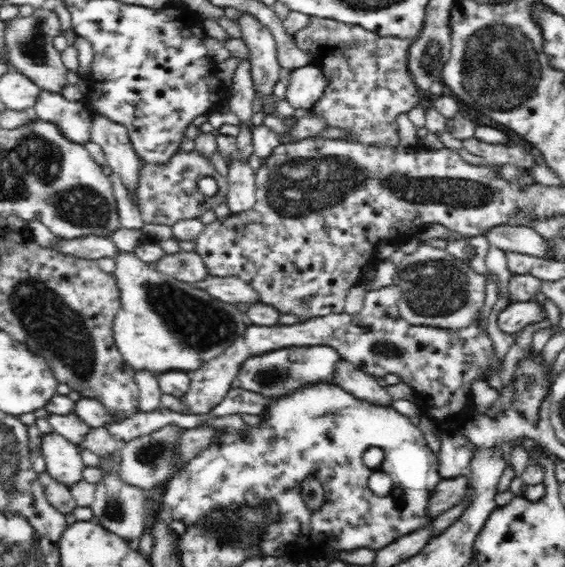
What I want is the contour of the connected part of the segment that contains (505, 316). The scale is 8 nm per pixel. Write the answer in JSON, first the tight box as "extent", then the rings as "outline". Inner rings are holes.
{"extent":[496,301,546,334],"outline":[[[535,301],[528,302],[509,302],[496,314],[496,327],[508,334],[520,332],[522,328],[529,323],[544,319],[546,314],[542,312],[541,307]]]}

